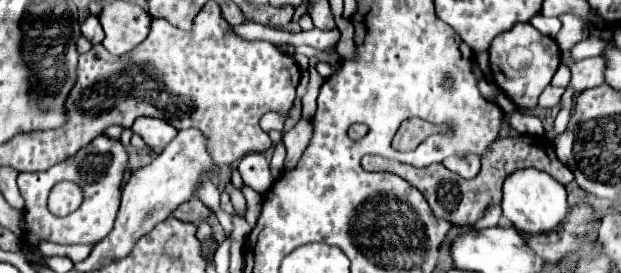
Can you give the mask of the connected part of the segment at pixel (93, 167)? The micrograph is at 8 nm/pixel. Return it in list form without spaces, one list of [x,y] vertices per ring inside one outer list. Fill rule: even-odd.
[[[99,135],[87,147],[77,151],[71,159],[65,159],[49,167],[47,171],[19,173],[17,185],[25,199],[25,221],[29,229],[29,235],[25,237],[25,247],[37,247],[41,239],[61,245],[73,245],[73,243],[95,245],[101,237],[105,237],[111,231],[119,209],[119,193],[125,163],[127,163],[127,151],[123,149],[123,145],[115,139]],[[57,181],[75,181],[77,185],[83,187],[85,193],[81,207],[67,217],[55,217],[51,211],[47,211],[47,195]]]

